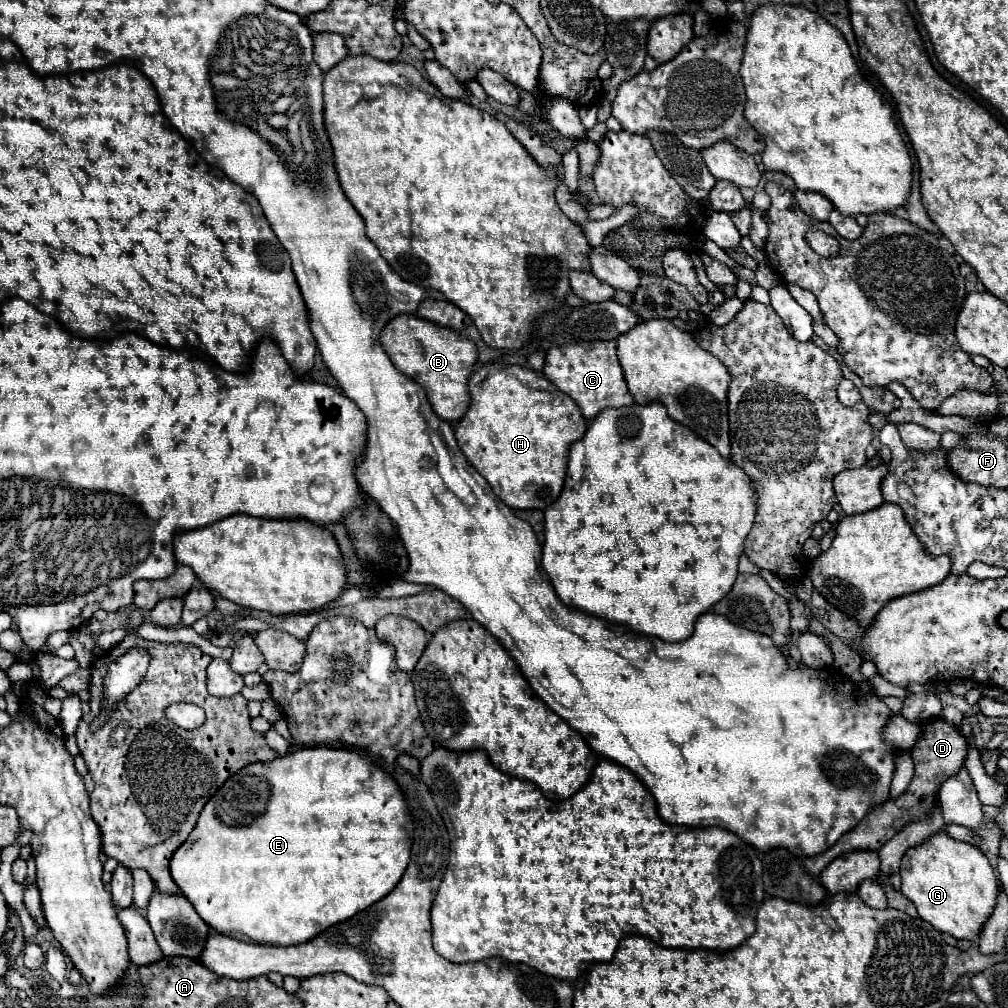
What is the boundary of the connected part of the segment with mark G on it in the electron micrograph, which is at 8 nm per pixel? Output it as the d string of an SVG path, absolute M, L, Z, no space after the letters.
M944 829L904 853L900 877L902 893L916 905L918 915L956 939L974 941L992 915L998 897L998 881L986 855L970 843L950 837Z

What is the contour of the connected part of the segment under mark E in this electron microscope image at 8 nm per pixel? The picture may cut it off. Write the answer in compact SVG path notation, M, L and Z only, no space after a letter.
M308 747L298 749L294 753L276 757L268 763L252 763L234 773L220 789L214 793L208 803L204 805L196 827L188 835L188 839L176 849L176 855L172 855L170 861L170 875L174 883L178 885L180 893L192 903L196 913L206 921L210 929L214 929L220 935L232 937L236 941L244 943L260 943L260 945L300 945L304 941L310 941L320 931L350 919L352 915L364 911L366 907L374 905L382 897L386 897L400 881L400 877L406 871L406 865L410 862L410 843L413 833L413 821L410 809L406 807L406 801L398 789L398 785L380 769L376 767L368 757L348 751L348 749L330 749L330 747Z

